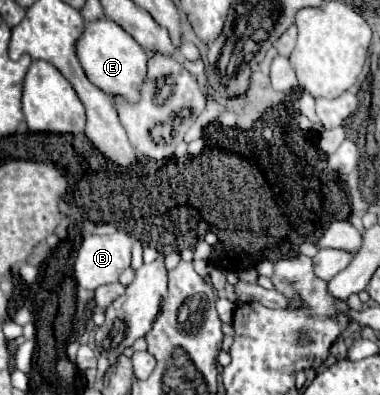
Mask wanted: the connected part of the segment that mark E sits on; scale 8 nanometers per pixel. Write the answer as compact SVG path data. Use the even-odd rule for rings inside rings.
M108 18L88 22L76 42L76 56L94 86L110 96L124 96L130 102L138 100L140 86L146 78L146 52L122 26Z

